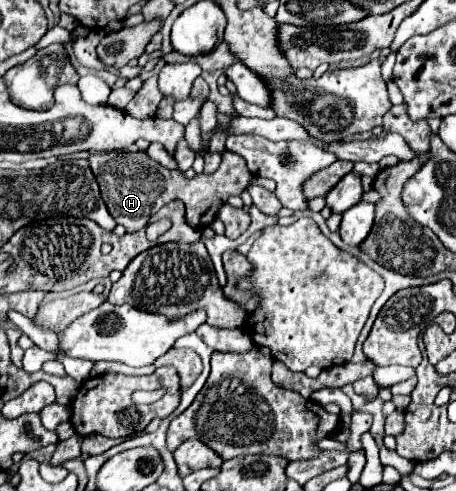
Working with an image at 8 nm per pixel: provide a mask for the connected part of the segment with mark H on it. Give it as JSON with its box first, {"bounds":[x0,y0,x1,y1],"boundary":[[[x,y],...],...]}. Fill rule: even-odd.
{"bounds":[90,152,252,232],"boundary":[[[106,152],[92,154],[90,168],[100,184],[102,198],[112,214],[112,218],[126,228],[126,232],[142,230],[148,220],[168,202],[182,200],[186,204],[186,222],[192,228],[210,226],[220,210],[220,206],[236,194],[242,194],[246,186],[252,182],[252,174],[248,174],[248,166],[244,158],[232,152],[222,152],[222,162],[212,174],[196,174],[188,180],[180,170],[168,170],[156,160],[148,158],[144,152]],[[132,178],[132,180],[126,180]]]}

